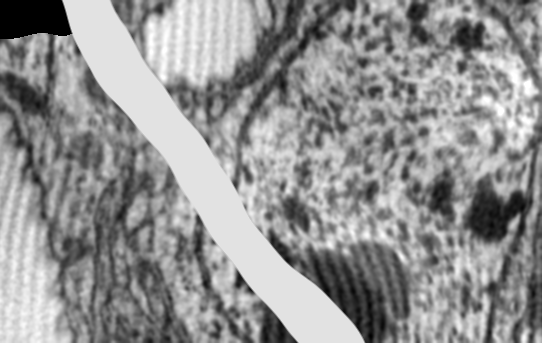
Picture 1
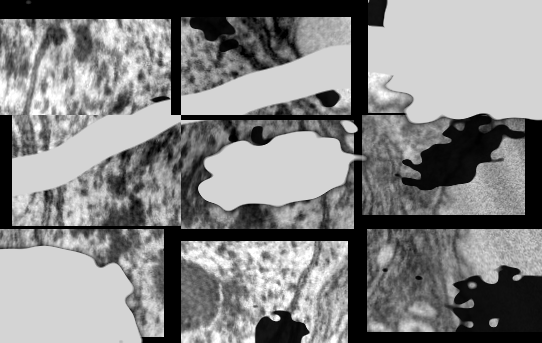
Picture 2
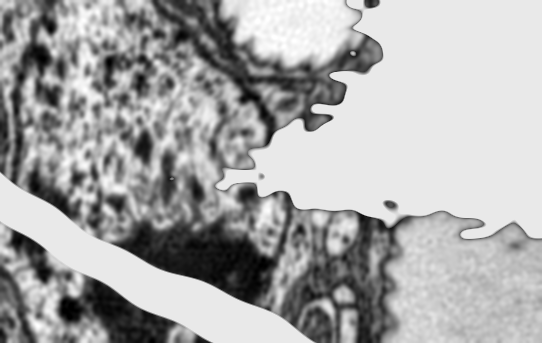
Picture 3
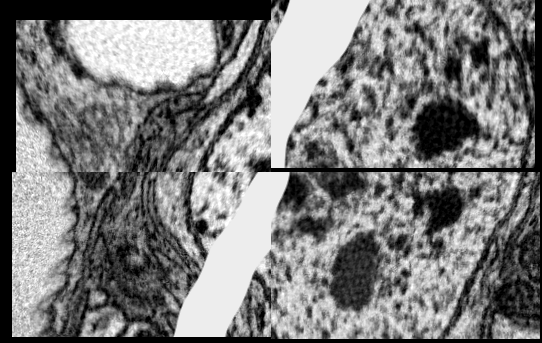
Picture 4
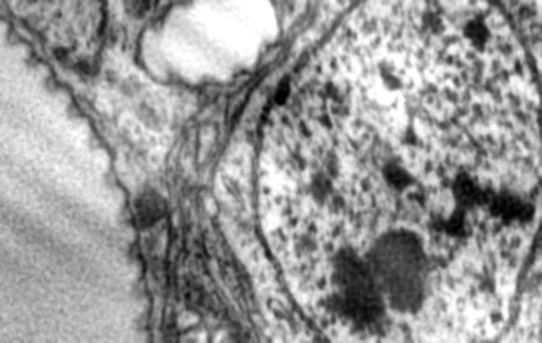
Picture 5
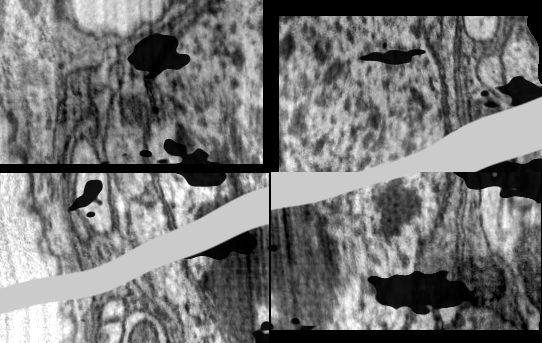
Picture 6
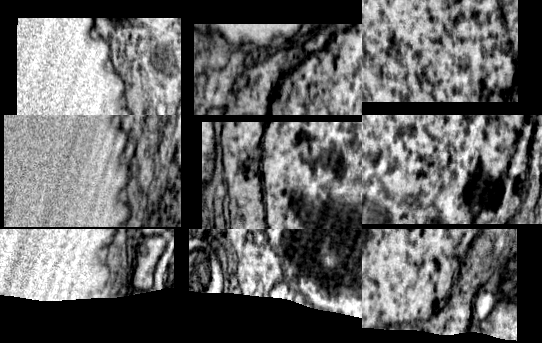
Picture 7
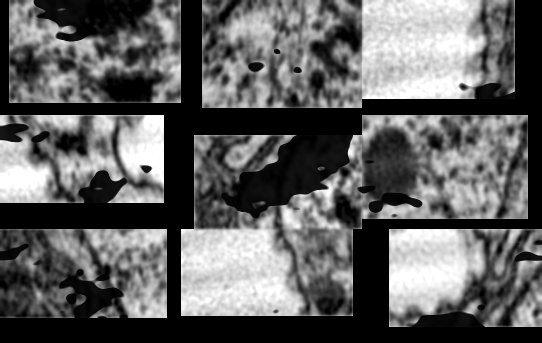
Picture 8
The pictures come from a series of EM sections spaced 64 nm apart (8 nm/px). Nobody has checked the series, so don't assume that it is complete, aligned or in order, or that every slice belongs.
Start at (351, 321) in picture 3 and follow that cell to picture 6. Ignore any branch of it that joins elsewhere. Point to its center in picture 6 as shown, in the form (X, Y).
(108, 336)

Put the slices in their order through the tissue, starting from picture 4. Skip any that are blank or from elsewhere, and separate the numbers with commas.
4, 8, 2, 5, 1, 7, 6, 3

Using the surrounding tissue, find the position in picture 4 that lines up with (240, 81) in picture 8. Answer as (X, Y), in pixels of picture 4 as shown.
(373, 69)

